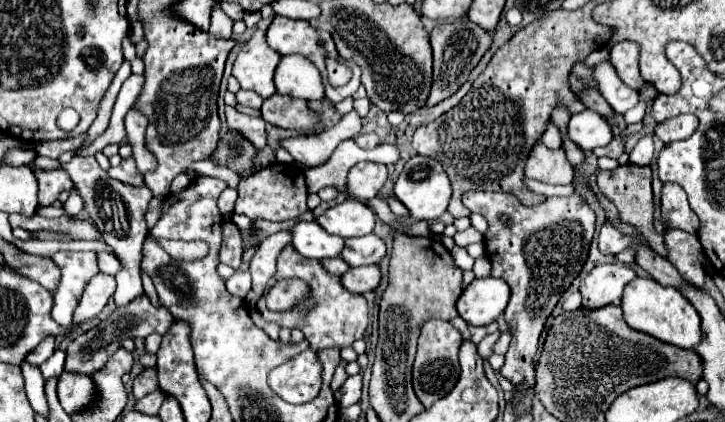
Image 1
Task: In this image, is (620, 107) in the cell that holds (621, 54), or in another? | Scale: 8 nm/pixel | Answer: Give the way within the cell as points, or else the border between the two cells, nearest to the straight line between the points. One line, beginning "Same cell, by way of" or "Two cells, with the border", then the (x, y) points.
Two cells, with the border (610, 59), (611, 64), (616, 68), (622, 81), (632, 87), (632, 89), (638, 90)

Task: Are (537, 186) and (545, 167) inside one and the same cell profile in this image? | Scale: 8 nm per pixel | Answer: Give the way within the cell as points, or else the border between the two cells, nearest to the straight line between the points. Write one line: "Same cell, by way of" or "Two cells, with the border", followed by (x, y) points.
Two cells, with the border (525, 177), (537, 179), (538, 181), (543, 181), (544, 183), (551, 183), (556, 185), (573, 184)

